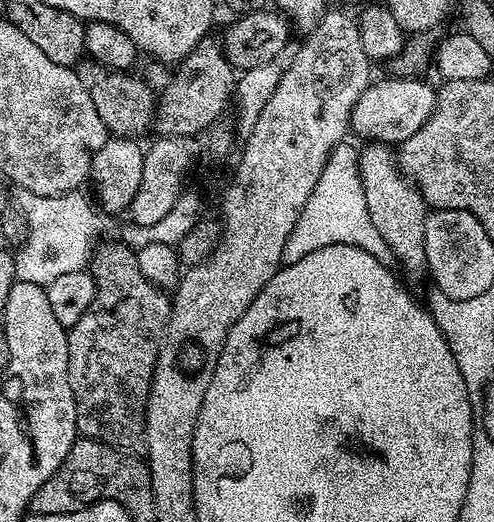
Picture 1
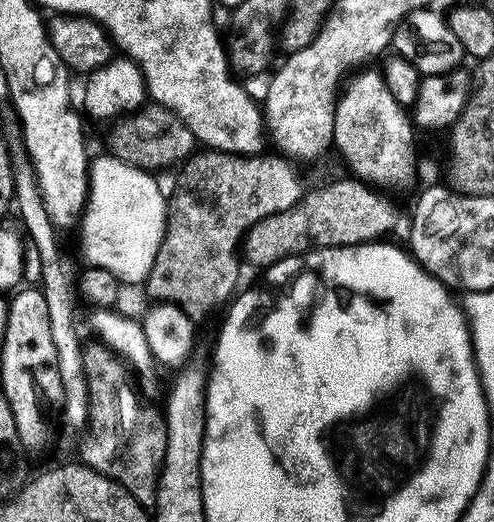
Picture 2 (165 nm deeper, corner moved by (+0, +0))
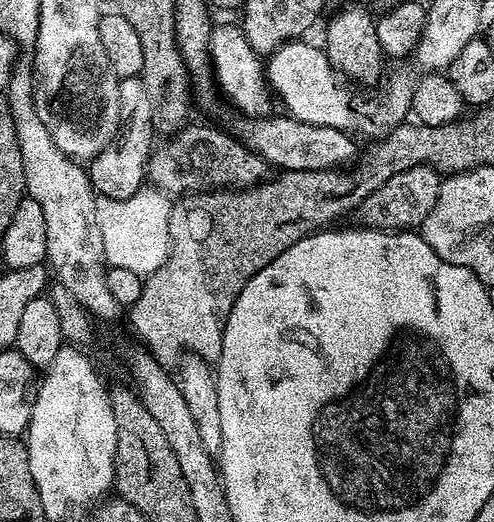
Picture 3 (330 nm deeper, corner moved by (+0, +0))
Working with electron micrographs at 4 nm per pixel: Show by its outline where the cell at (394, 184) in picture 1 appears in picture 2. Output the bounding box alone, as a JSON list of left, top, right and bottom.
[333,71,416,188]

